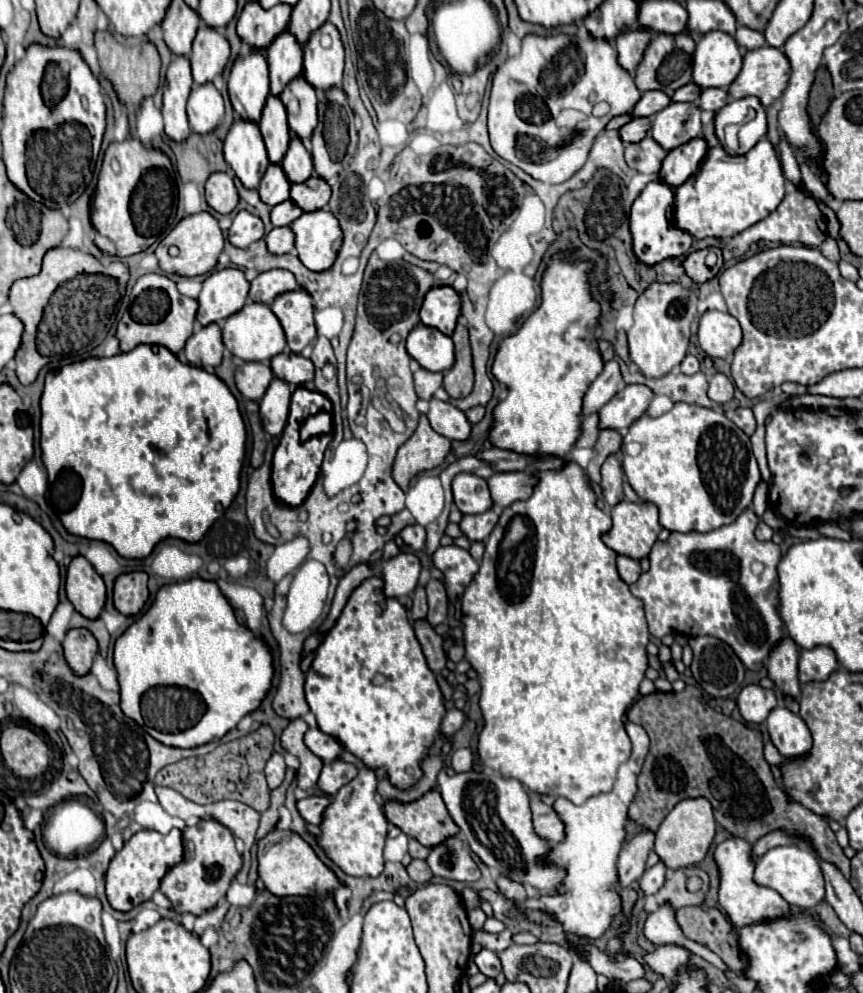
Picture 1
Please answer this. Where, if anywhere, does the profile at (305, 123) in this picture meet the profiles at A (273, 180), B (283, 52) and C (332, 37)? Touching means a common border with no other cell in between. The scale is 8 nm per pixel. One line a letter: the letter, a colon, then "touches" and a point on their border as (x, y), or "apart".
A: apart
B: touches (288, 84)
C: touches (309, 85)

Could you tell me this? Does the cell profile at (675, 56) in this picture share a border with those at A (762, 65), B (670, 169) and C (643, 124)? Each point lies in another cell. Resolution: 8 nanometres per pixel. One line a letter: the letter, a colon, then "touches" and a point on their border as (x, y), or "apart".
A: apart
B: apart
C: apart

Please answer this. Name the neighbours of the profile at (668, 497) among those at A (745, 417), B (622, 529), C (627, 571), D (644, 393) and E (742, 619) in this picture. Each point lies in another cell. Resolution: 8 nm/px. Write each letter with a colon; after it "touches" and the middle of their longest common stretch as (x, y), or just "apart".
A: touches (739, 428)
B: touches (657, 510)
C: apart
D: touches (635, 420)
E: touches (710, 530)

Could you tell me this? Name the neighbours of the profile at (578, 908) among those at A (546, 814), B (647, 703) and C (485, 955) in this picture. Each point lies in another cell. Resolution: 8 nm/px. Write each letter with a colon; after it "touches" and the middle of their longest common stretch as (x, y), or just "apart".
A: touches (562, 822)
B: touches (646, 734)
C: apart

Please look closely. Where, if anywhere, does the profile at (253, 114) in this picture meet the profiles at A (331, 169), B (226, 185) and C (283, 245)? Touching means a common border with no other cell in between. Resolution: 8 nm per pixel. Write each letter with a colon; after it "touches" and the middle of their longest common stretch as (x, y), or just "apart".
A: apart
B: apart
C: apart

